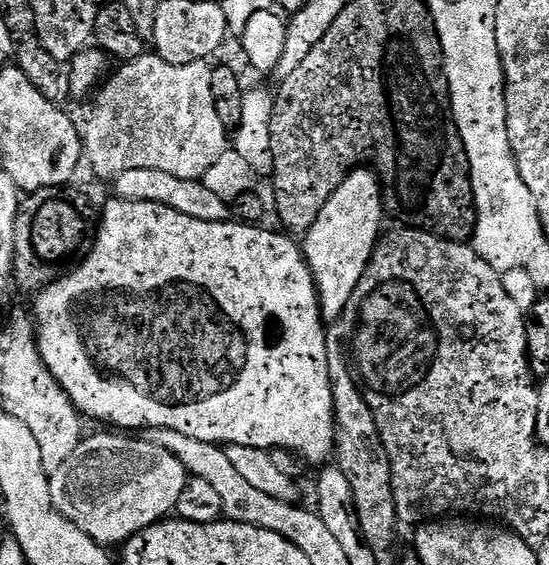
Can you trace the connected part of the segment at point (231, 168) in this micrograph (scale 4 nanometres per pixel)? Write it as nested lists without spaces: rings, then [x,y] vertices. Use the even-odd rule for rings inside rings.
[[[248,87],[243,94],[242,123],[236,127],[233,148],[227,149],[221,156],[221,160],[217,160],[217,164],[213,164],[213,168],[209,168],[209,172],[205,172],[205,176],[201,179],[205,188],[211,189],[216,196],[221,196],[228,203],[237,196],[249,192],[256,185],[255,170],[245,155],[252,154],[254,162],[259,166],[272,167],[271,122],[274,107],[274,95],[271,92],[268,93],[263,88]],[[235,148],[245,155],[238,154]]]

